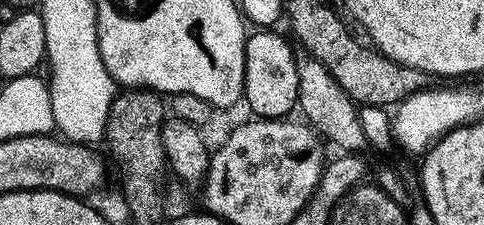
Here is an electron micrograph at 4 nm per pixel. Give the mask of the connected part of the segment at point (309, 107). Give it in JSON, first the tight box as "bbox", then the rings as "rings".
{"bbox":[296,58,368,154],"rings":[[[300,58],[296,61],[298,70],[298,100],[297,107],[303,119],[319,132],[323,139],[328,139],[339,151],[356,154],[365,145],[368,139],[362,130],[359,109],[351,97],[335,82],[329,71],[320,62],[311,58]]]}

